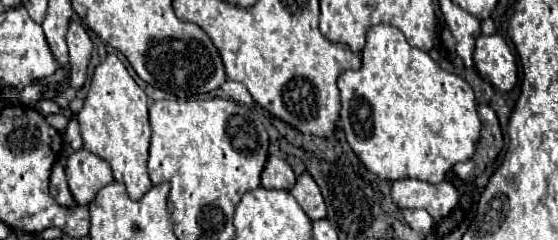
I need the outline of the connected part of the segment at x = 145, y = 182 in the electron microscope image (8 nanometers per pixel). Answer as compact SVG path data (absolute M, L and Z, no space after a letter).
M108 55L106 61L96 67L88 97L84 99L84 107L76 119L80 123L84 149L108 161L114 179L126 185L132 201L140 201L152 187L148 177L148 97L116 55Z

